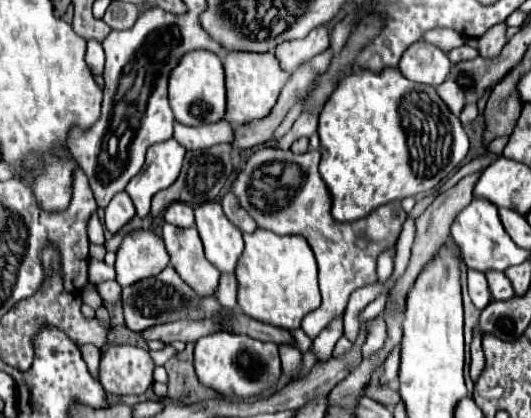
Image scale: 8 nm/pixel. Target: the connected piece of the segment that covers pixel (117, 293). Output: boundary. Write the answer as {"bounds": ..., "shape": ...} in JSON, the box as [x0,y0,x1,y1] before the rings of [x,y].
{"bounds":[96,280,122,304],"shape":[[[112,280],[112,282],[102,282],[102,284],[96,284],[96,290],[103,302],[110,304],[116,304],[121,300],[122,288],[121,286]]]}

